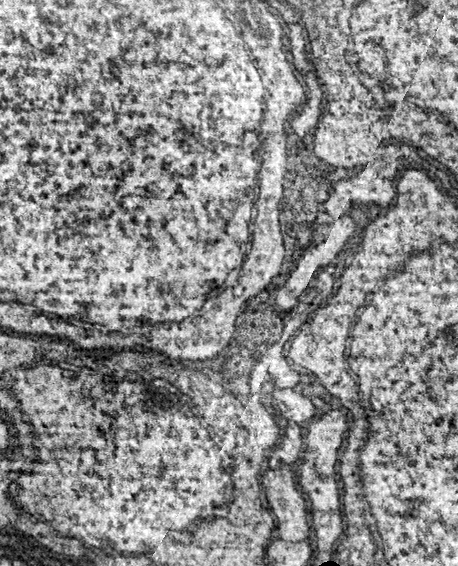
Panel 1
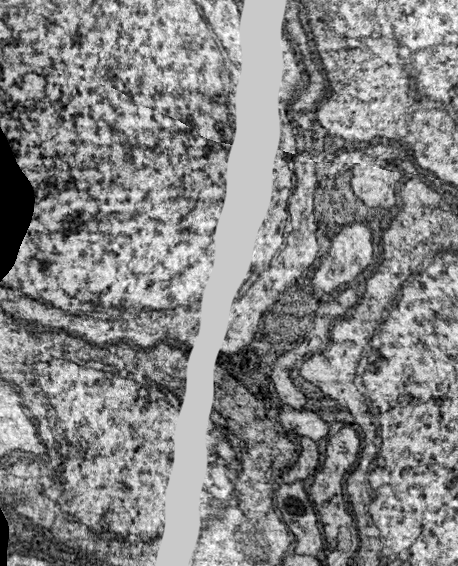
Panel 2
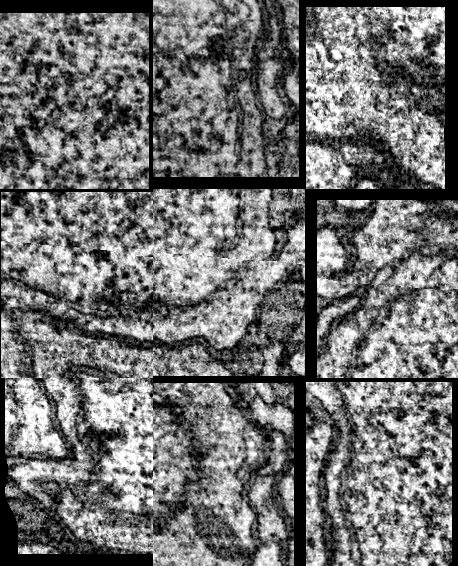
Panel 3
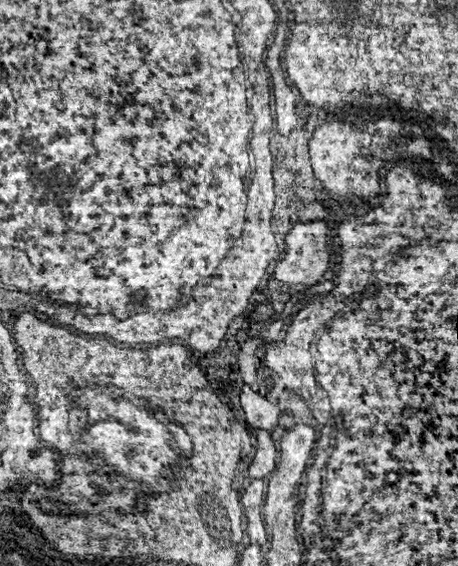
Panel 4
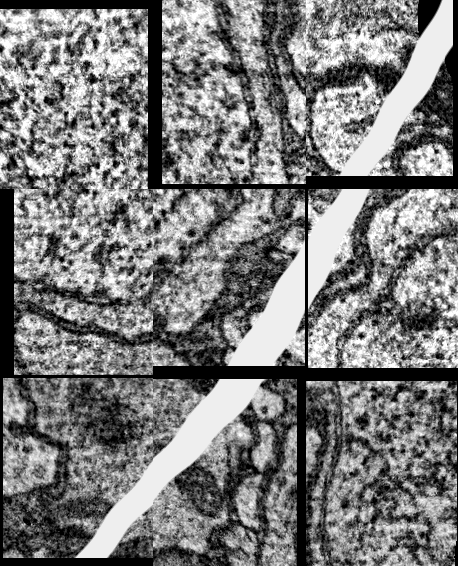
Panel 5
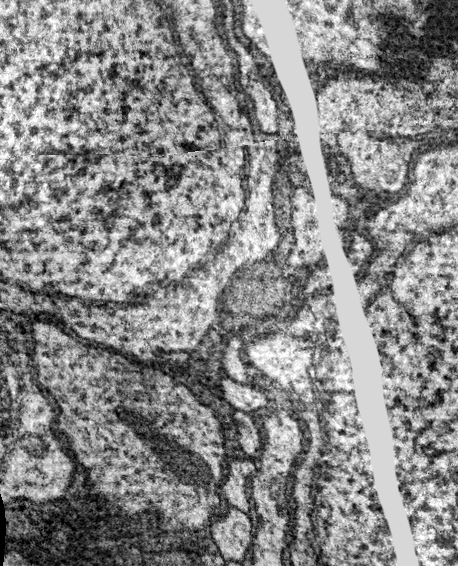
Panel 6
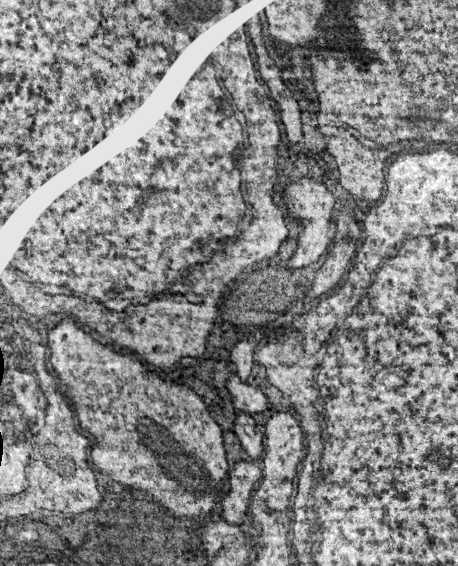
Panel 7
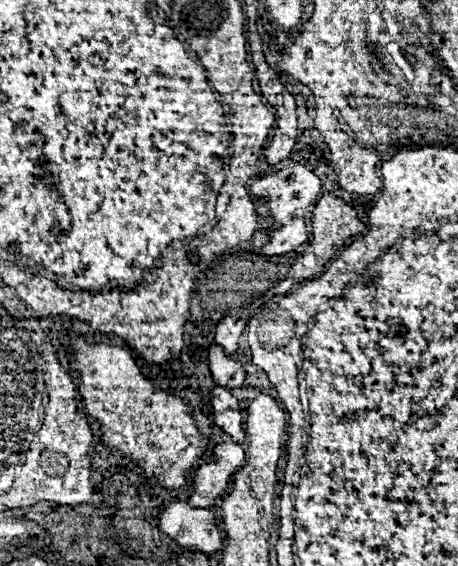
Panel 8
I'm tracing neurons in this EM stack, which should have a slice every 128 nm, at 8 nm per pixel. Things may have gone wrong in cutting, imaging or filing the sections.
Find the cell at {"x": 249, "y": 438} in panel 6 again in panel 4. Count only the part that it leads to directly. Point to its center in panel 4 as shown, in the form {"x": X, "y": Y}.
{"x": 266, "y": 452}

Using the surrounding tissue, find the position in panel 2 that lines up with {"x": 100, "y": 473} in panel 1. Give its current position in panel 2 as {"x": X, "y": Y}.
{"x": 105, "y": 463}

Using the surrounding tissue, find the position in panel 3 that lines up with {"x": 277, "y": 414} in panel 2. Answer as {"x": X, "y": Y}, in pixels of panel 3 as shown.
{"x": 257, "y": 411}

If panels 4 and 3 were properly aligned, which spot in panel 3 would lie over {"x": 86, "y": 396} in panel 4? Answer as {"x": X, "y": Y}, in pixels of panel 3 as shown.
{"x": 104, "y": 383}

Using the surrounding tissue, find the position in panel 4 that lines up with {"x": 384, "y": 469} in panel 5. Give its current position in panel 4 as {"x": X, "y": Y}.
{"x": 387, "y": 458}

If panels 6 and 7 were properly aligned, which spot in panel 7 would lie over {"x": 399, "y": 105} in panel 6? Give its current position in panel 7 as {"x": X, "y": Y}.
{"x": 394, "y": 108}

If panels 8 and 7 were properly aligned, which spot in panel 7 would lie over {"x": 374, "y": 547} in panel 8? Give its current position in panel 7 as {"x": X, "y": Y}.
{"x": 381, "y": 541}

